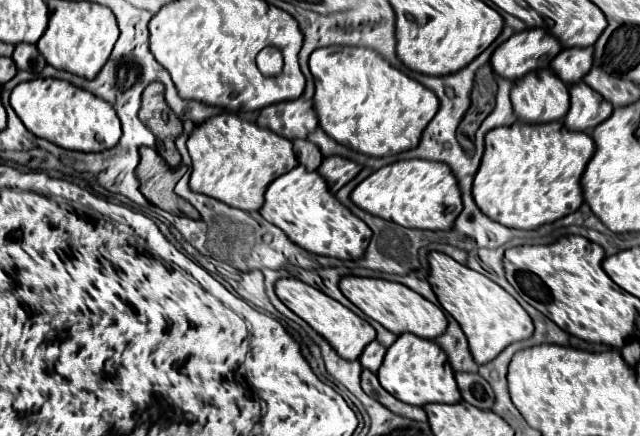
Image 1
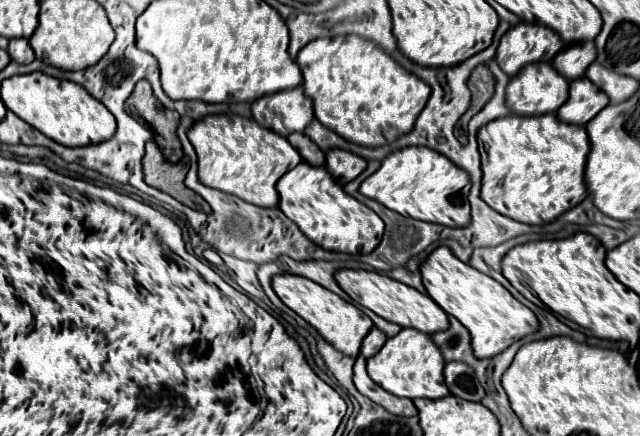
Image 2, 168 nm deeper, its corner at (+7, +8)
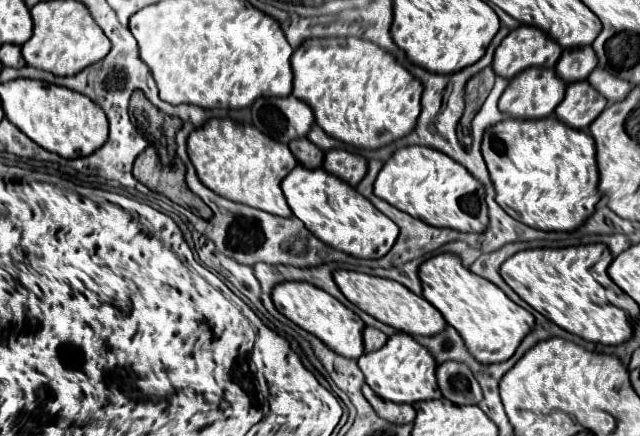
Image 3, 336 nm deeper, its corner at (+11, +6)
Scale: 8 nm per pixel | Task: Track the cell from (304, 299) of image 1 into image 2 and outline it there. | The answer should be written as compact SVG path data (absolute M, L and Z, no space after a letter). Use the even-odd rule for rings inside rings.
M294 274L274 276L272 288L290 310L294 310L298 316L302 316L308 324L312 324L336 350L340 350L352 358L356 358L360 354L360 344L374 324L358 306L346 302L344 298L340 298L334 292L328 292L326 288L318 286L316 282L302 278L302 276L294 276Z

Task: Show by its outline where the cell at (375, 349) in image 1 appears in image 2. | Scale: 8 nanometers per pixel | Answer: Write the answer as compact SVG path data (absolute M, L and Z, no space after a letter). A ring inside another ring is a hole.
M372 328L372 330L368 332L368 336L364 338L364 342L362 342L360 354L362 354L364 358L370 358L370 356L374 356L374 354L384 346L384 342L386 342L386 334L384 334L382 330L378 330L378 328Z

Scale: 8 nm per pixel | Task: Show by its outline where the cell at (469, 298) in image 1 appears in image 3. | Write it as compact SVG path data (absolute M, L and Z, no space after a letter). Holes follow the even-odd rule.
M444 252L428 258L420 266L420 280L424 298L436 310L440 310L440 314L450 326L460 332L470 354L482 364L508 360L522 342L522 338L534 328L534 316L528 310L512 302L490 280L464 268L456 254Z

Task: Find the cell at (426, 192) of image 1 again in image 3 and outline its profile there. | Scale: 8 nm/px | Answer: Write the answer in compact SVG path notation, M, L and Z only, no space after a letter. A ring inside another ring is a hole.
M408 146L396 150L388 162L384 162L382 170L378 172L378 178L374 182L374 194L394 208L410 214L412 218L418 218L426 224L438 226L438 228L452 228L458 232L482 232L488 226L488 214L484 206L484 194L480 194L482 184L458 162L454 162L444 152L438 152L434 148L426 146Z

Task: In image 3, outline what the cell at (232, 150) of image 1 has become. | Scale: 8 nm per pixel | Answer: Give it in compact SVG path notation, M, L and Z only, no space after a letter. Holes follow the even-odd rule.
M212 118L188 136L188 156L204 186L216 194L270 212L274 216L292 216L282 194L282 178L298 164L290 148L268 138L252 124L240 124L230 118Z

